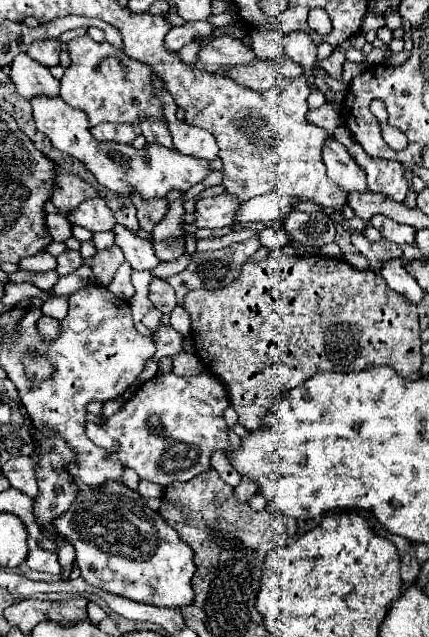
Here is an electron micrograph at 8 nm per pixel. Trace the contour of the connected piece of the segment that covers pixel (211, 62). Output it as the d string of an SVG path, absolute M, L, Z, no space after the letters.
M214 37L200 41L196 67L204 67L206 71L220 71L252 61L256 61L254 51L248 49L240 39Z

